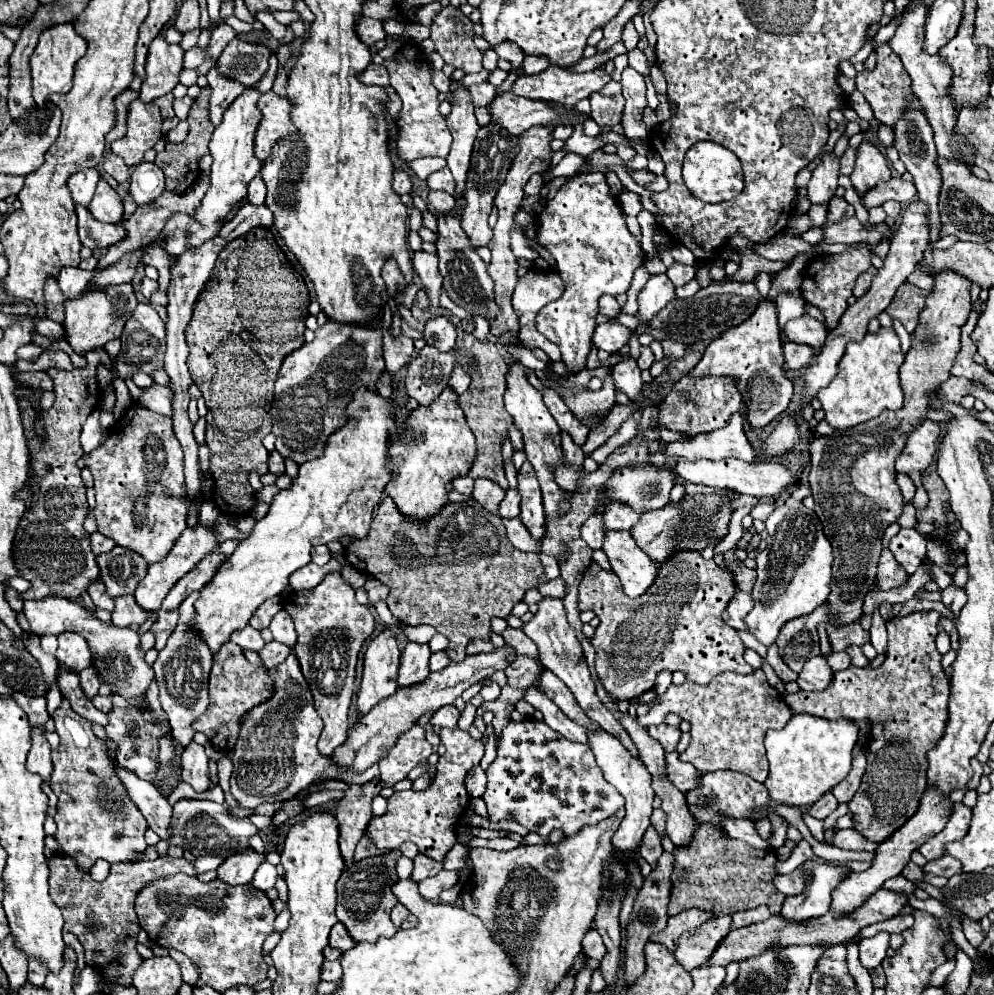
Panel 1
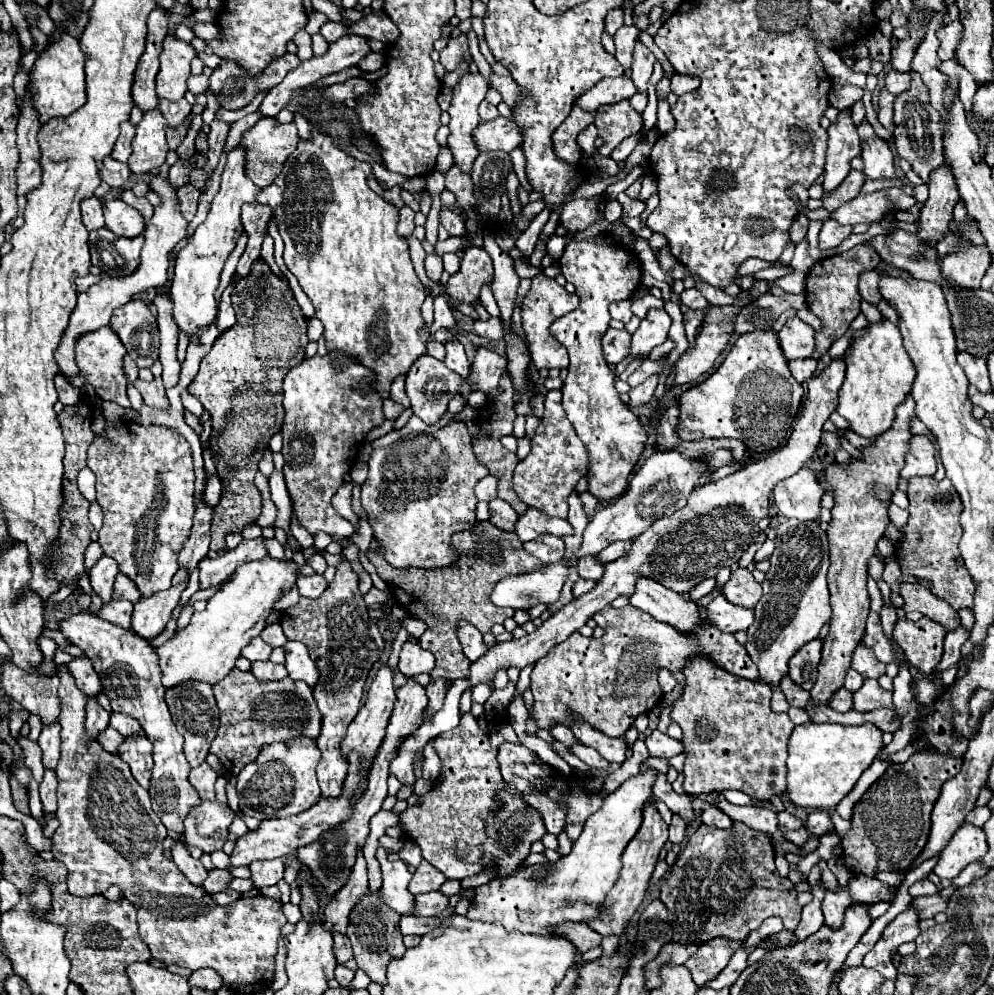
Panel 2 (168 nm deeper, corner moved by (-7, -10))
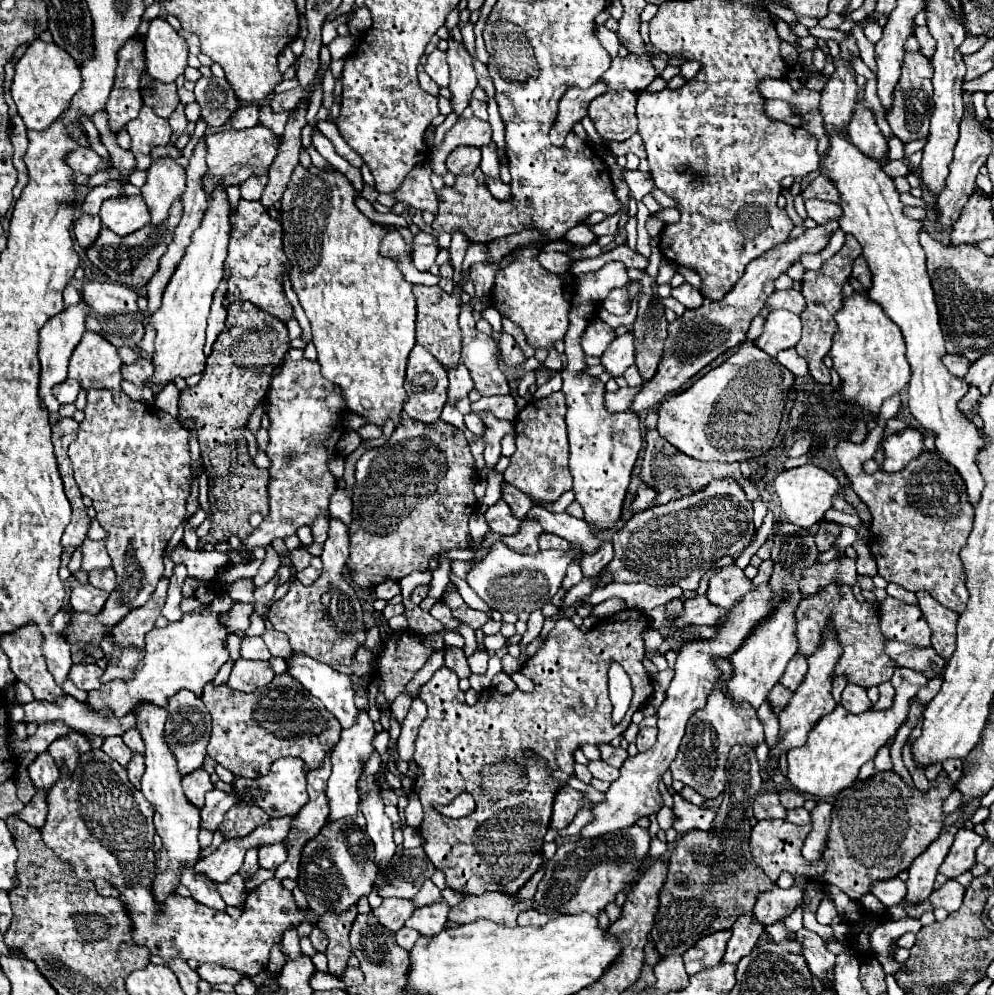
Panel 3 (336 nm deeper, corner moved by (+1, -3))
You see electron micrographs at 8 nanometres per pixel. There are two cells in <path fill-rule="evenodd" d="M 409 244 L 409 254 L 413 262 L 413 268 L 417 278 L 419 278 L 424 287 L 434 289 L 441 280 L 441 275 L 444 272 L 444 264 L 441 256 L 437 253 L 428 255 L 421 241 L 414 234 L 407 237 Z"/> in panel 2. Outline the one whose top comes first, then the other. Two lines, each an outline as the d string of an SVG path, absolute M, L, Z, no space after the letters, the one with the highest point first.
M411 234L411 236L407 237L409 244L409 254L411 257L411 260L413 262L413 268L415 270L415 274L417 274L417 278L419 278L421 283L424 285L424 287L428 287L430 289L434 289L438 285L438 283L433 282L426 274L424 269L425 264L425 258L428 255L422 244L421 241L418 240L414 234Z
M437 253L433 255L427 255L425 258L424 269L427 273L426 275L435 283L440 283L441 275L444 272L444 264L442 262L441 256Z

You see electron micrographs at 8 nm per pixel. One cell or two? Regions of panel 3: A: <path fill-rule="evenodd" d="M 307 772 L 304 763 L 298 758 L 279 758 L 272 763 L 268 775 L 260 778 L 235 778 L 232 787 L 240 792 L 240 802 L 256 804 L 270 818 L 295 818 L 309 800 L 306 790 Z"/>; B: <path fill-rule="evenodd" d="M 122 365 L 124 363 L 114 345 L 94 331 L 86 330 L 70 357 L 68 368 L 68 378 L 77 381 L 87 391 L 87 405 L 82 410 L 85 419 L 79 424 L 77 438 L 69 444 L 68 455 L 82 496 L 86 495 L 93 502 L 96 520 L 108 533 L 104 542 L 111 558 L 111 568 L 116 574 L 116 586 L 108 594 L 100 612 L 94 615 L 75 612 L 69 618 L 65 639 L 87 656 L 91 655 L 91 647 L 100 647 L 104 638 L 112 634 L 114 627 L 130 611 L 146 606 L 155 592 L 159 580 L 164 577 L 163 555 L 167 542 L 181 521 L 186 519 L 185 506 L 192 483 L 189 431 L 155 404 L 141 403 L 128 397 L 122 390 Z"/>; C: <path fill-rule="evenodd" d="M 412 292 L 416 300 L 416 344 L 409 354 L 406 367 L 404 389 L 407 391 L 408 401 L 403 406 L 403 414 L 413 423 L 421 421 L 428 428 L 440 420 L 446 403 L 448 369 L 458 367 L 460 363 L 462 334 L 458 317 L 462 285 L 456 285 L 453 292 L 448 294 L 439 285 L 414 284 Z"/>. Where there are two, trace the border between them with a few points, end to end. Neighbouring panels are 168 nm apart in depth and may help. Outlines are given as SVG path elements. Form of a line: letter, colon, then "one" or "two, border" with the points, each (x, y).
A: one
B: two, border (121, 390), (114, 388), (90, 388), (87, 391)
C: two, border (416, 344), (424, 346), (447, 370)

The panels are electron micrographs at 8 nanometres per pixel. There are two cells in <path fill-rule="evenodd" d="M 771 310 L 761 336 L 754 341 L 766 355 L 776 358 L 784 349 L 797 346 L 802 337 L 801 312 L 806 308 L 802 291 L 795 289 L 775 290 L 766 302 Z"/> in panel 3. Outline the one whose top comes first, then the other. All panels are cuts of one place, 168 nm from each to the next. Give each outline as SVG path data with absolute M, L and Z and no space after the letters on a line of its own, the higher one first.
M795 289L775 290L768 297L766 307L771 311L783 309L800 315L806 308L806 299L802 291Z
M783 309L771 311L765 321L761 336L754 341L756 347L766 355L776 358L784 349L797 346L802 337L800 315Z

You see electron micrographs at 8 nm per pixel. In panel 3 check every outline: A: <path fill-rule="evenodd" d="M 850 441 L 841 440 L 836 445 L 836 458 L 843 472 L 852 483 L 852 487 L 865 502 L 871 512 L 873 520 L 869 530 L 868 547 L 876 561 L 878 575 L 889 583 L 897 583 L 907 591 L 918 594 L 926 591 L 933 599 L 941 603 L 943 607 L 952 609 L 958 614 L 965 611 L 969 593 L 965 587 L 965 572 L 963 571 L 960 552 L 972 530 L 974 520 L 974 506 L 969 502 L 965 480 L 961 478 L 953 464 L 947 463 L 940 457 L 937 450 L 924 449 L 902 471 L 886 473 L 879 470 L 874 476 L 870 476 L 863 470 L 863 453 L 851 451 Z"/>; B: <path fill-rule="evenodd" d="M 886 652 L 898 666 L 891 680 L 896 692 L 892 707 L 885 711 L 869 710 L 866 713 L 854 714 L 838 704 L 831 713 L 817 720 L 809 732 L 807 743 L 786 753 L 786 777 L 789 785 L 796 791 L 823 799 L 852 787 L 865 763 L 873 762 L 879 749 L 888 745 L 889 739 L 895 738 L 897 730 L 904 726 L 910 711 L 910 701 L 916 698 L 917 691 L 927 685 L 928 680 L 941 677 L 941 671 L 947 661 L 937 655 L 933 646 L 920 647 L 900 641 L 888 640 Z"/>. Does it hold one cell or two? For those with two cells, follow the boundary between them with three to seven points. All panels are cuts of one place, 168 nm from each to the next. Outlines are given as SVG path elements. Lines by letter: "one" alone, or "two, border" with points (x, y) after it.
A: one
B: two, border (898, 666), (906, 666), (917, 670), (928, 679)

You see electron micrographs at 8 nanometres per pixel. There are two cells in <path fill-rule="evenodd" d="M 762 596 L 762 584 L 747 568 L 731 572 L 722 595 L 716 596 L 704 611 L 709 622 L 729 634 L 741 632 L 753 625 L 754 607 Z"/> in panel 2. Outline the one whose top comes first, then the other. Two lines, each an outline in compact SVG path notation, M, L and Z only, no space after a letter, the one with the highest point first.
M739 568L731 572L729 581L725 583L722 596L731 604L754 609L762 596L762 584L757 582L747 568Z
M722 595L716 596L709 602L704 615L709 622L716 624L719 630L729 634L747 631L754 621L754 609L731 604Z

